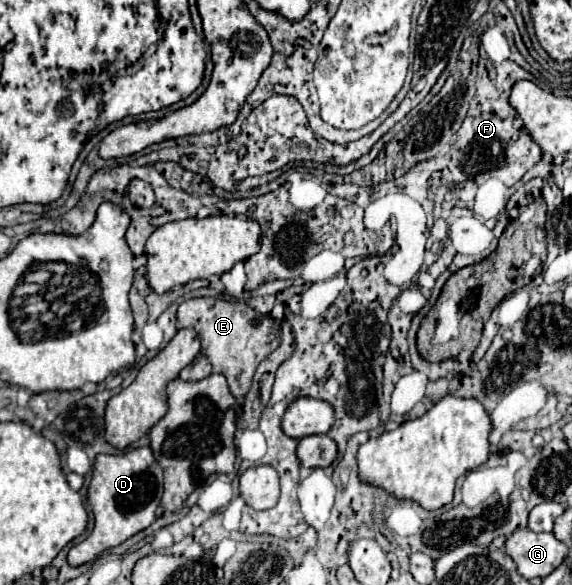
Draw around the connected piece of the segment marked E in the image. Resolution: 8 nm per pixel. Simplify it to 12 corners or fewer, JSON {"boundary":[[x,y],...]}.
{"boundary":[[191,298],[177,322],[201,338],[179,377],[223,374],[235,398],[281,344],[245,302]]}

